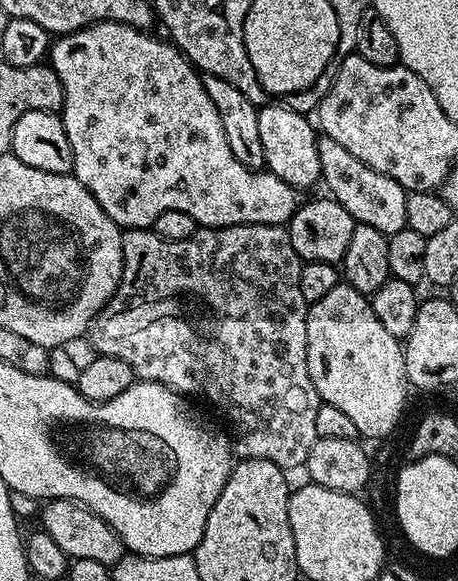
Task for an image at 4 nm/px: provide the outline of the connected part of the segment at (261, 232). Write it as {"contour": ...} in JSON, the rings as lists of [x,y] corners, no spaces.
{"contour":[[[244,224],[243,226],[215,226],[213,228],[199,228],[192,236],[188,236],[188,240],[164,240],[160,236],[154,234],[153,229],[147,228],[145,230],[132,230],[127,229],[122,236],[122,278],[125,282],[132,282],[132,278],[136,276],[138,282],[140,282],[140,306],[134,306],[136,310],[130,310],[130,312],[124,312],[124,314],[114,314],[114,308],[109,310],[107,306],[112,306],[112,300],[116,300],[115,294],[108,300],[108,304],[103,308],[99,314],[96,315],[93,322],[90,324],[88,331],[88,339],[94,345],[93,353],[95,355],[103,354],[104,356],[116,356],[120,360],[124,360],[124,364],[128,364],[134,370],[135,379],[144,382],[159,382],[164,384],[168,388],[172,388],[178,394],[183,396],[191,396],[195,394],[198,398],[207,398],[214,406],[219,406],[220,409],[226,413],[226,418],[230,421],[229,433],[232,435],[232,450],[239,459],[243,458],[259,458],[260,460],[272,460],[272,464],[281,466],[283,470],[290,472],[293,471],[293,466],[301,467],[305,463],[308,452],[312,448],[312,444],[318,439],[318,433],[316,432],[316,412],[320,405],[320,399],[316,388],[312,384],[312,376],[308,376],[308,324],[306,323],[306,312],[308,309],[308,303],[304,300],[303,294],[300,292],[300,272],[302,271],[302,258],[296,252],[296,248],[292,248],[292,240],[290,239],[290,231],[286,226],[269,226],[268,224]]]}

